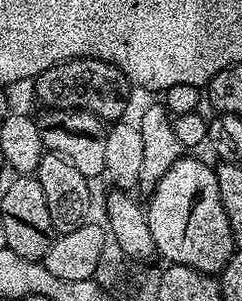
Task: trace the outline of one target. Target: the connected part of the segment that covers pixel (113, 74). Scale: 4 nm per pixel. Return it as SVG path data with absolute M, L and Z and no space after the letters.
M77 57L48 67L33 78L34 93L46 109L79 109L96 115L104 123L121 121L127 116L132 86L112 63L104 63L95 57Z

